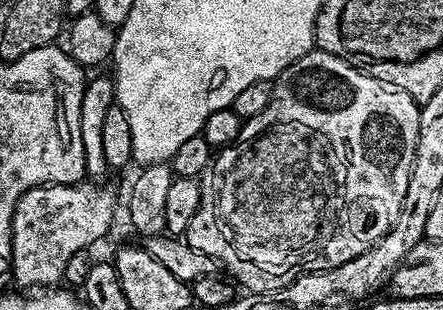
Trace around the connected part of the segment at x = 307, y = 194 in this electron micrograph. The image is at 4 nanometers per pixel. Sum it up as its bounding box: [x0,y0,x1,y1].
[184,50,422,292]

